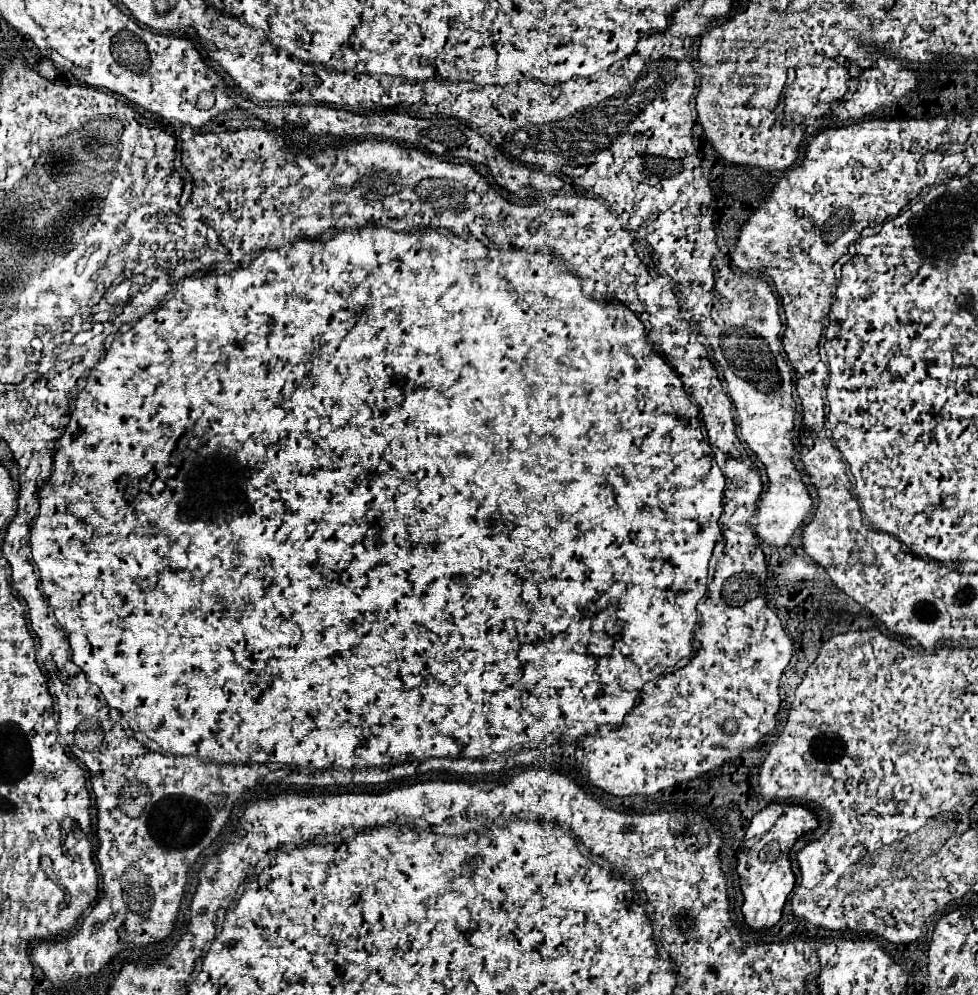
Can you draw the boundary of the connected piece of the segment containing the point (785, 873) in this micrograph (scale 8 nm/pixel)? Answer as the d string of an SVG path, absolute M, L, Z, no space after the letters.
M771 803L751 819L745 837L741 841L741 847L737 851L737 873L745 897L741 911L745 923L751 929L755 931L771 929L781 919L783 905L795 887L795 875L789 863L789 849L793 847L799 835L815 827L817 827L815 815L801 805Z

